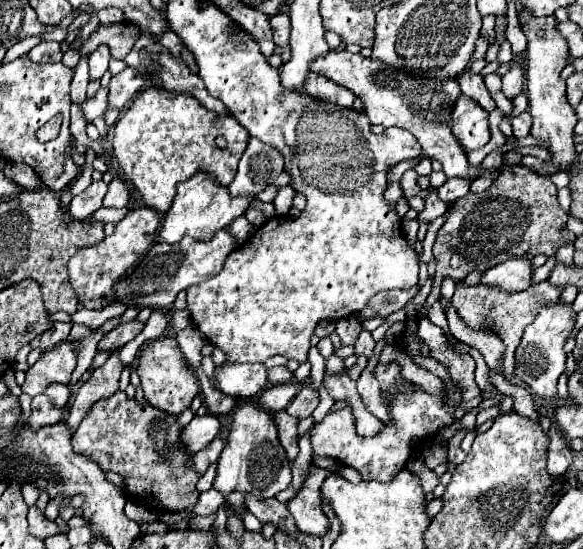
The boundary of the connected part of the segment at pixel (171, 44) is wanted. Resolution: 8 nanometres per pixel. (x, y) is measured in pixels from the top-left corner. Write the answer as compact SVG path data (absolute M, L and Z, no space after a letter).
M166 32L164 36L160 36L160 38L156 38L166 50L170 50L170 54L174 54L174 56L180 56L180 48L182 48L182 40L174 34L174 32Z

